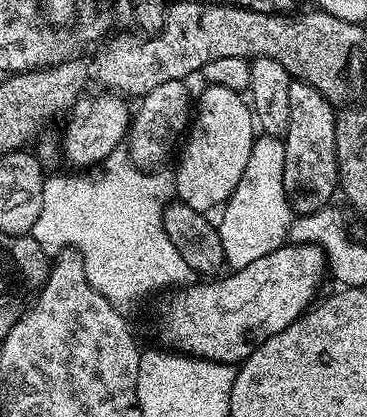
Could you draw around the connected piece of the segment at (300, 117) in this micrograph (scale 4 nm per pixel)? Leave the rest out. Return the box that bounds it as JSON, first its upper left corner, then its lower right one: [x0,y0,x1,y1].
[282,80,339,214]

